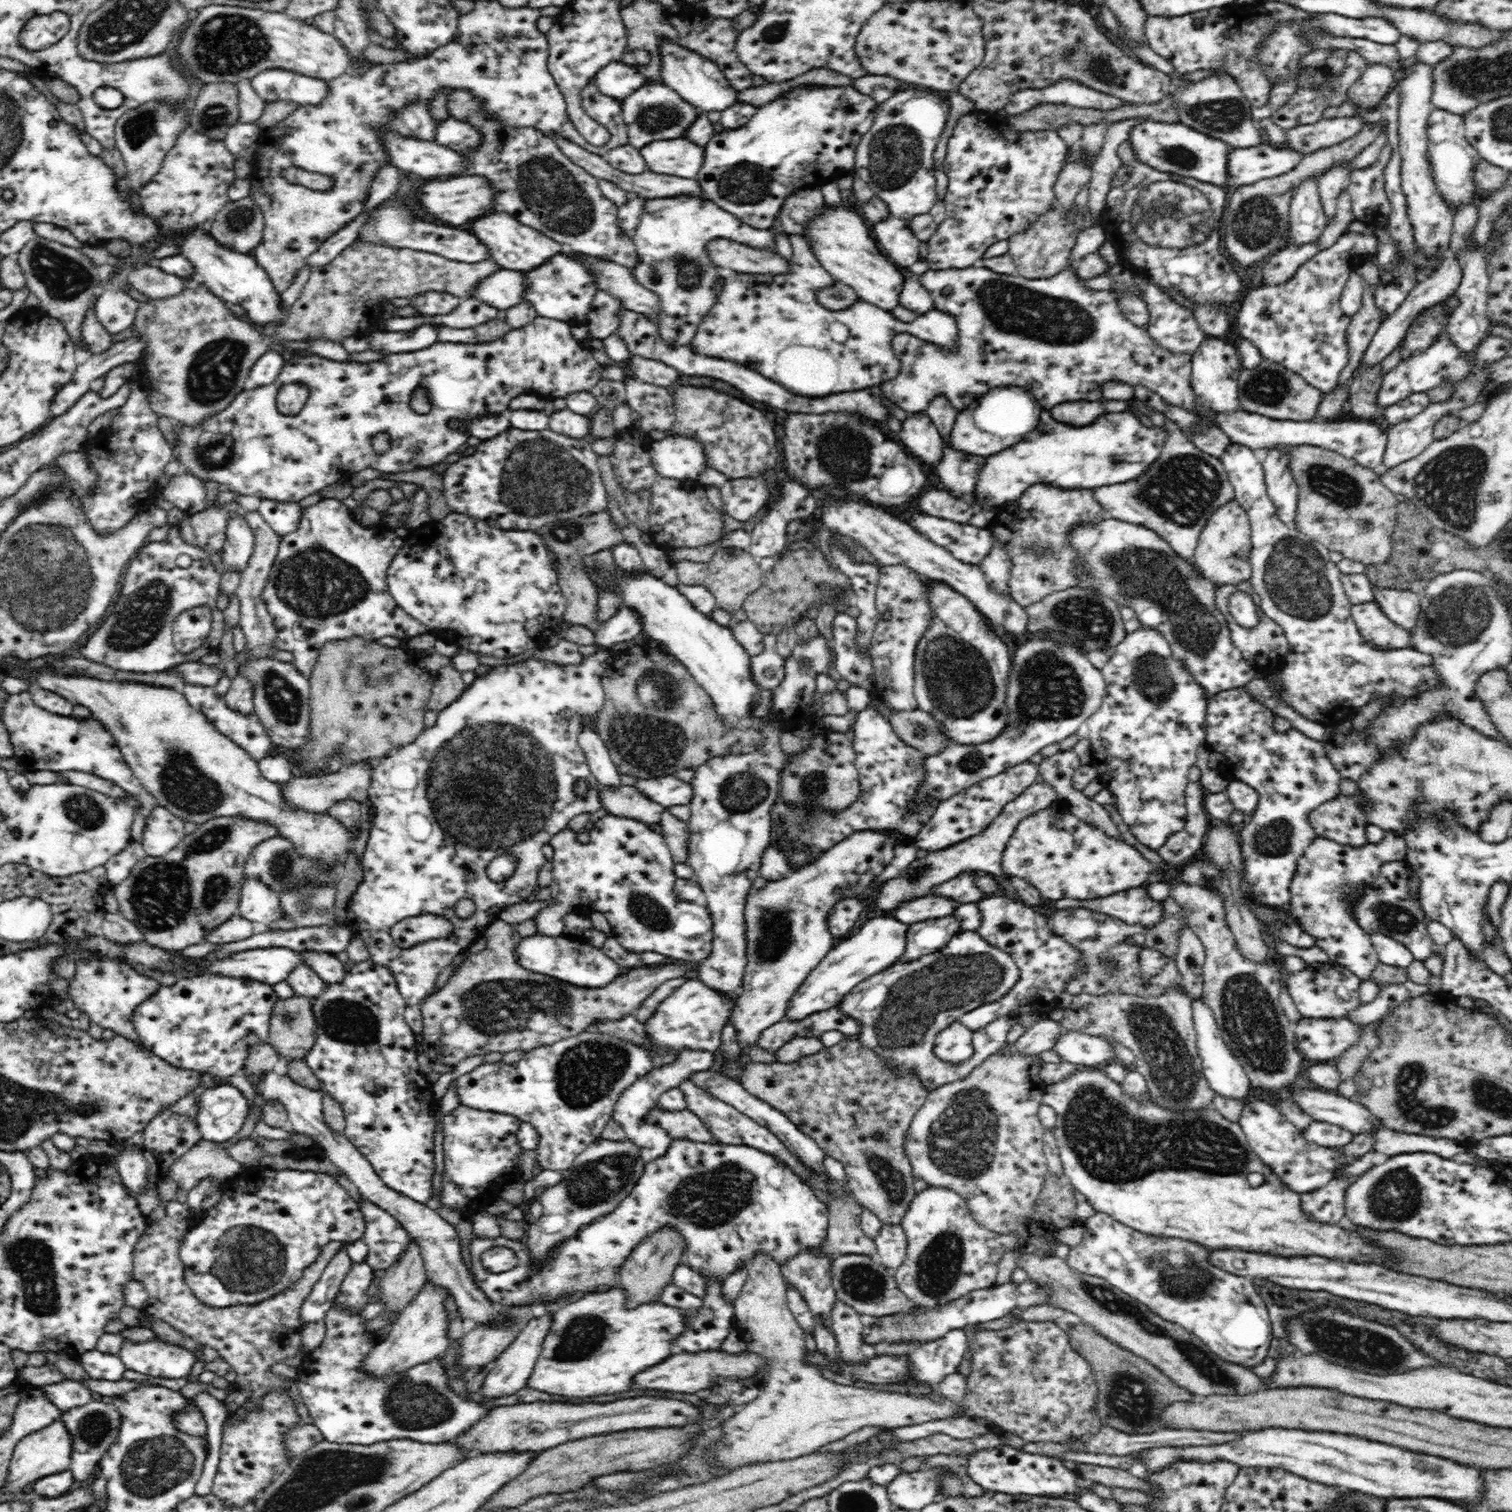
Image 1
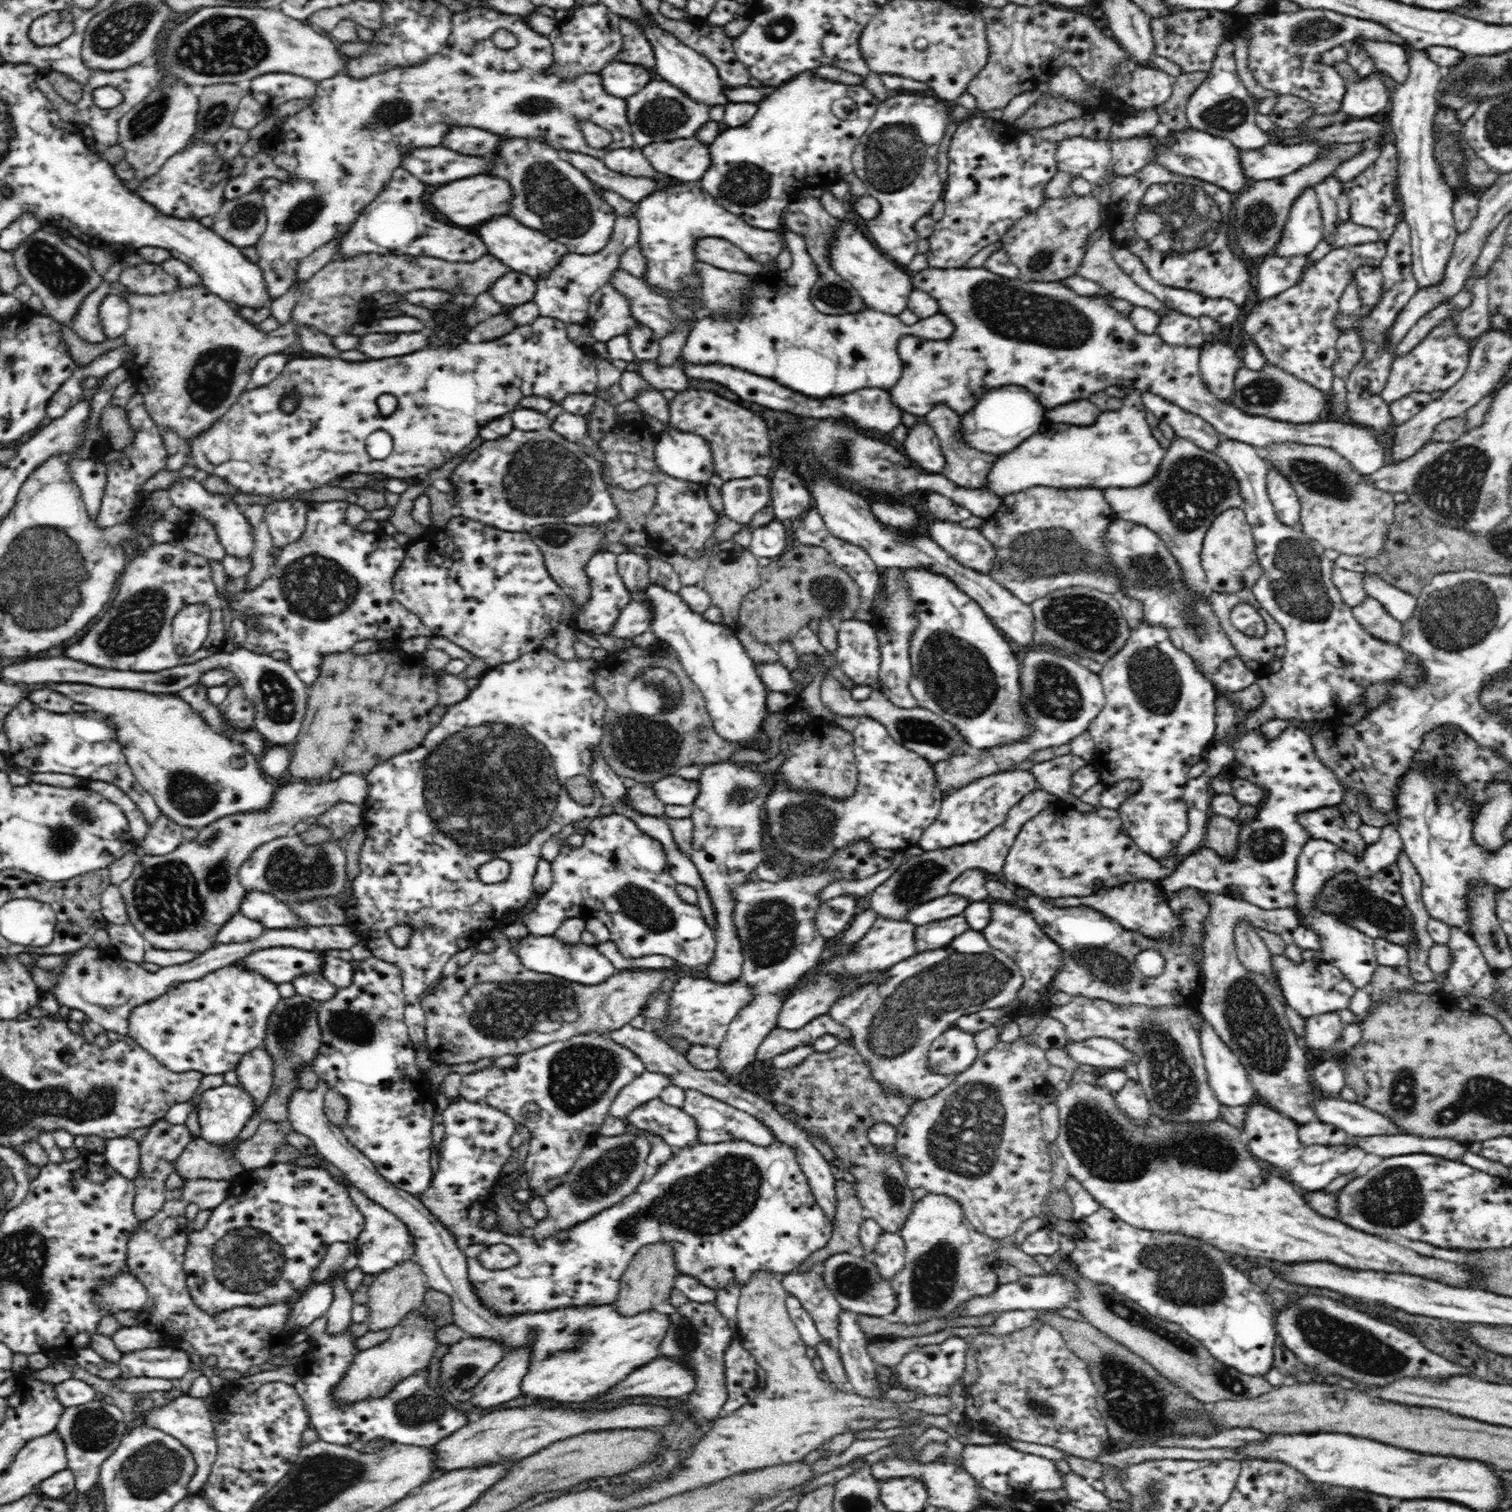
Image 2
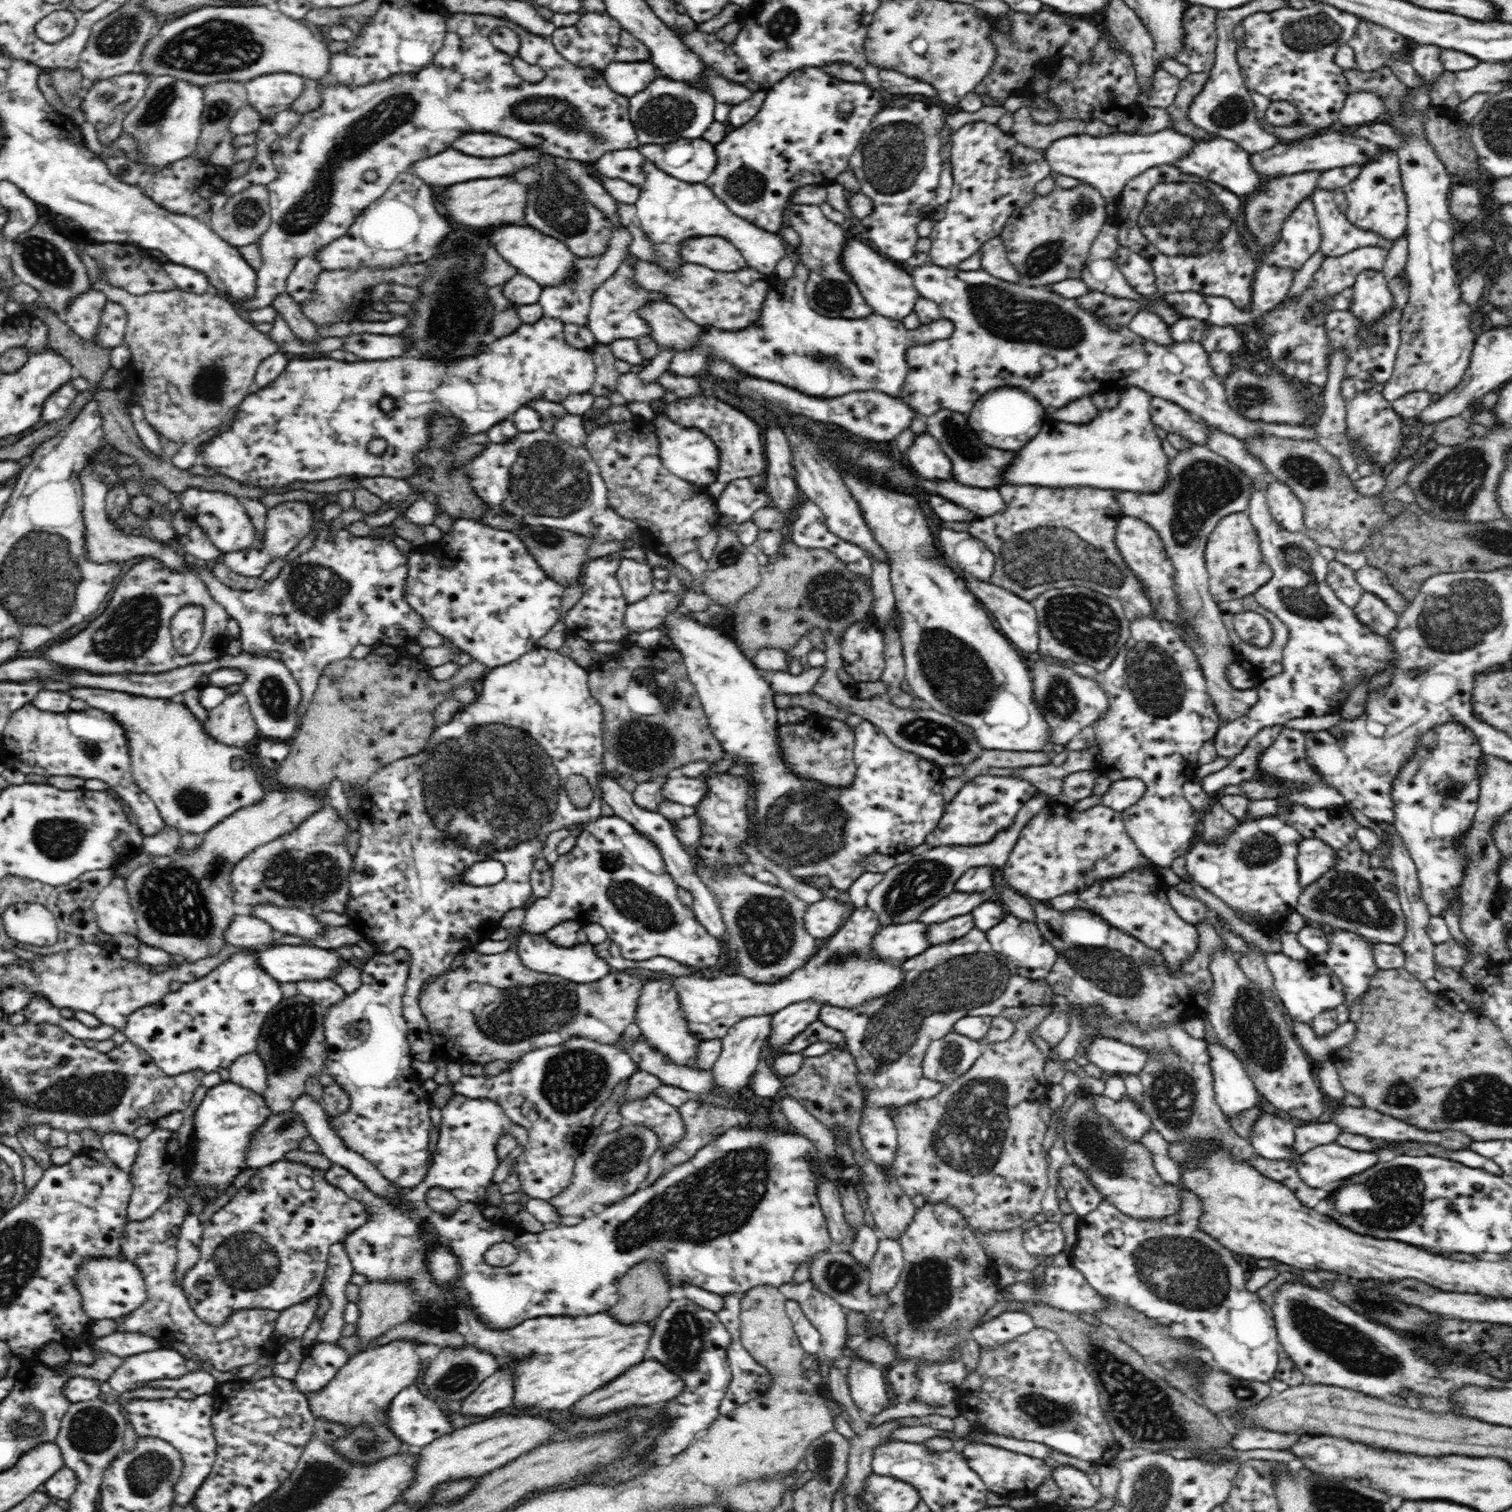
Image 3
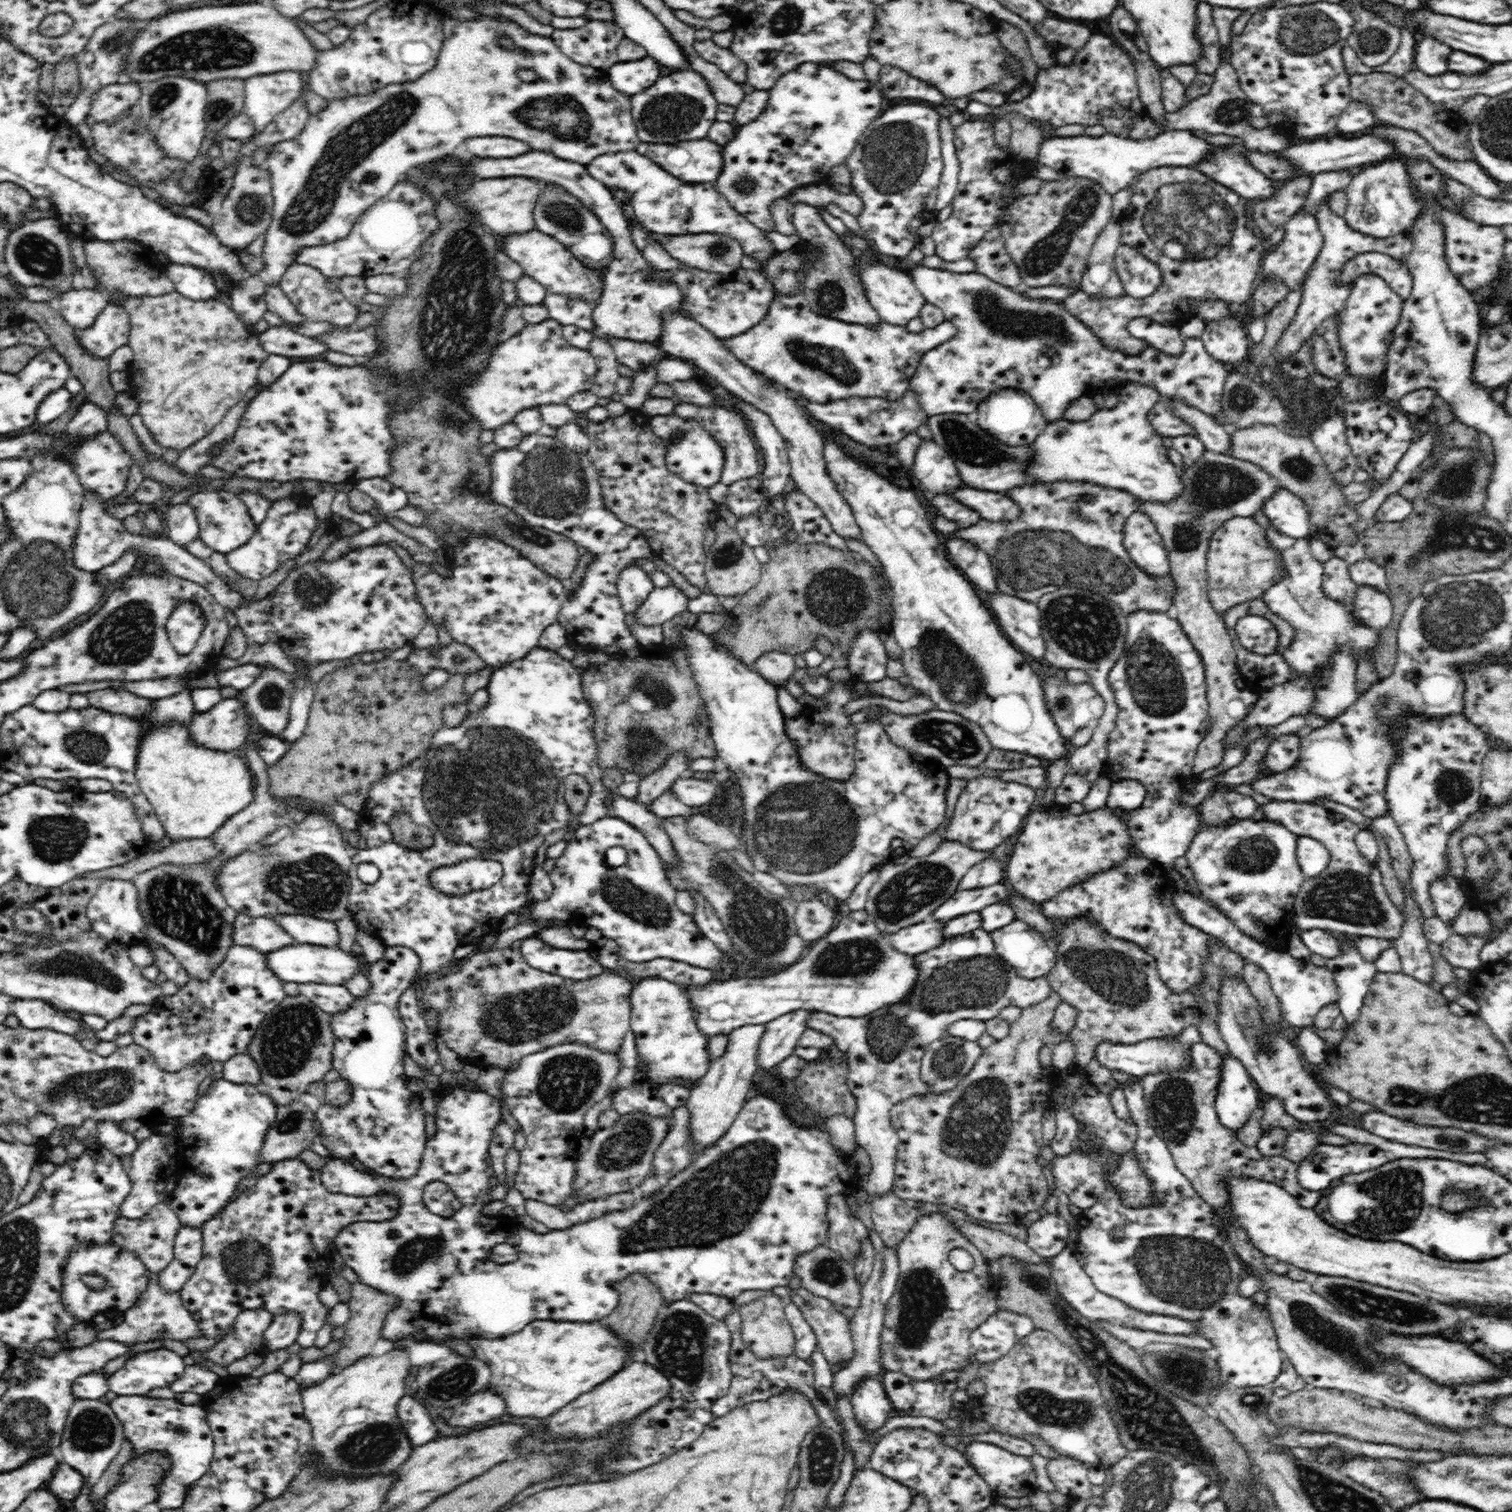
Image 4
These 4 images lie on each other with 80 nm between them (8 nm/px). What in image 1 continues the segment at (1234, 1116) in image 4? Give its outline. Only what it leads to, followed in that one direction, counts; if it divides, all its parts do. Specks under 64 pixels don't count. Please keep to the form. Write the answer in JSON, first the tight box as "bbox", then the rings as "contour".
{"bbox":[1192,999,1251,1100],"contour":[[[1196,999],[1192,1005],[1193,1008],[1193,1023],[1197,1032],[1197,1049],[1202,1059],[1203,1075],[1208,1081],[1209,1087],[1222,1097],[1242,1100],[1250,1094],[1251,1082],[1248,1075],[1245,1073],[1242,1064],[1234,1057],[1234,1053],[1228,1048],[1224,1042],[1220,1029],[1214,1021],[1212,1011],[1204,1006],[1202,1000]]]}

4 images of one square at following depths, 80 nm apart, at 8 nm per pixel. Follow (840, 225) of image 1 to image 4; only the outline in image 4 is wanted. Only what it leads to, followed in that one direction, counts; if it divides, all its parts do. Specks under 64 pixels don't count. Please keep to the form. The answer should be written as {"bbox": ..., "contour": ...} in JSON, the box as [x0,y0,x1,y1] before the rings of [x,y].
{"bbox":[856,256,927,327],"contour":[[[857,256],[856,263],[862,284],[866,289],[866,296],[882,321],[894,326],[905,327],[913,318],[920,316],[922,307],[927,302],[910,273],[899,270],[897,266],[888,267],[880,261],[868,261],[864,256]]]}

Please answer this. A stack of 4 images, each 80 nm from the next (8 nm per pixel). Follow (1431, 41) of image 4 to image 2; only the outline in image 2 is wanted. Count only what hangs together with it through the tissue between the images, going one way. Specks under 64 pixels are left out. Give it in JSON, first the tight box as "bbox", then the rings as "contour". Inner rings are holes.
{"bbox":[1381,49,1472,402],"contour":[[[1415,49],[1408,64],[1410,74],[1407,81],[1393,92],[1388,118],[1392,132],[1396,134],[1393,144],[1397,150],[1398,193],[1402,198],[1406,225],[1410,229],[1410,268],[1418,285],[1416,290],[1419,291],[1442,282],[1459,232],[1452,212],[1455,191],[1443,177],[1441,166],[1435,157],[1432,126],[1440,108],[1436,94],[1443,80],[1441,66],[1430,58],[1425,49]],[[1456,308],[1454,314],[1438,322],[1412,350],[1406,350],[1402,356],[1396,357],[1388,382],[1381,392],[1386,402],[1396,402],[1413,392],[1444,392],[1462,378],[1469,363],[1472,342],[1466,340],[1457,329],[1457,316],[1460,311],[1460,308]]]}

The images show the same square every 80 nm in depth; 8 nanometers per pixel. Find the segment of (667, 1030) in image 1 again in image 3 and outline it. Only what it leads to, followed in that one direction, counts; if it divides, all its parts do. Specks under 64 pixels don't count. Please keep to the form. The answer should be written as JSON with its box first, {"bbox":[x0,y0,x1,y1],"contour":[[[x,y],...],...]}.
{"bbox":[671,904,904,1041],"contour":[[[866,904],[854,908],[844,925],[832,937],[819,941],[817,952],[806,965],[776,982],[756,982],[744,975],[721,975],[713,979],[676,977],[671,983],[678,991],[689,1031],[702,1041],[722,1038],[728,1029],[743,1018],[774,1016],[779,1010],[790,1008],[798,1002],[853,1009],[894,994],[904,984],[904,963],[882,959],[874,951],[872,942],[878,930],[878,917]]]}

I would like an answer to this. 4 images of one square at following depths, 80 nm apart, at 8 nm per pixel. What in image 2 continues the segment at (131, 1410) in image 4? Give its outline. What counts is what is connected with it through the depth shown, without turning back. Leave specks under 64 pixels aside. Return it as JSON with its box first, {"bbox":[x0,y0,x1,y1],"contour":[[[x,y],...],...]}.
{"bbox":[138,1393,217,1495],"contour":[[[211,1393],[204,1398],[194,1398],[189,1394],[183,1394],[172,1399],[170,1403],[160,1407],[152,1407],[146,1414],[138,1415],[147,1428],[153,1430],[160,1430],[163,1434],[178,1440],[191,1454],[190,1457],[194,1459],[196,1464],[196,1473],[188,1482],[188,1495],[198,1494],[207,1482],[212,1471],[212,1466],[217,1457],[217,1441],[215,1438],[214,1428],[214,1393]]]}

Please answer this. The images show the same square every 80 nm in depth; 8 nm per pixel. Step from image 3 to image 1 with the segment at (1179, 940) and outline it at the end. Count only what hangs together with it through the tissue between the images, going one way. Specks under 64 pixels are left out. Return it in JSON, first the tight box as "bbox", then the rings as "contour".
{"bbox":[1054,884,1165,930],"contour":[[[1147,884],[1130,888],[1122,892],[1090,898],[1086,900],[1074,900],[1062,898],[1054,902],[1054,906],[1060,911],[1084,907],[1094,912],[1104,913],[1129,926],[1142,926],[1147,930],[1162,924],[1165,917],[1160,900],[1154,900],[1147,891]]]}

